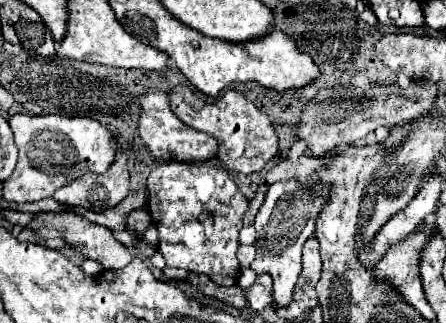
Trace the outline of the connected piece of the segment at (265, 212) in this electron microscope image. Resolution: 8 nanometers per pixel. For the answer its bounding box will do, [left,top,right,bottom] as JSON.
[250,177,330,305]

